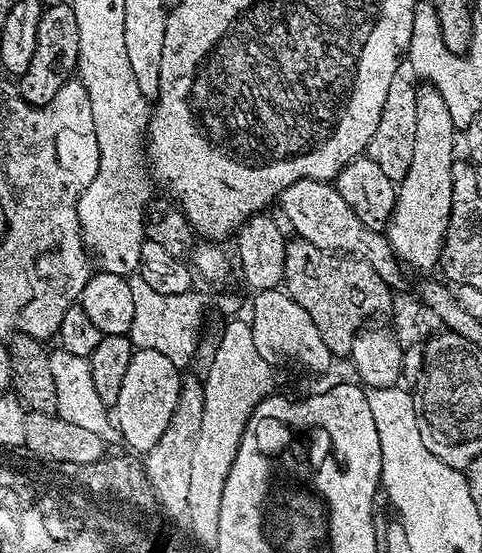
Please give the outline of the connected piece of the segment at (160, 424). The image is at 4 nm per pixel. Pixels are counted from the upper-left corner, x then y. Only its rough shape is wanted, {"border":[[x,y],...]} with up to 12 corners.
{"border":[[140,348],[113,420],[146,454],[177,410],[181,369]]}

